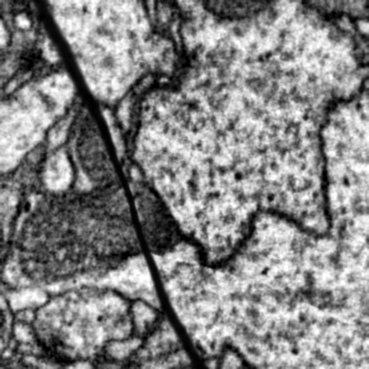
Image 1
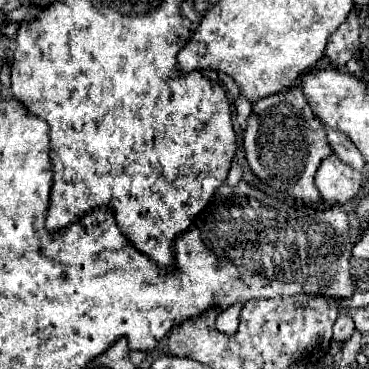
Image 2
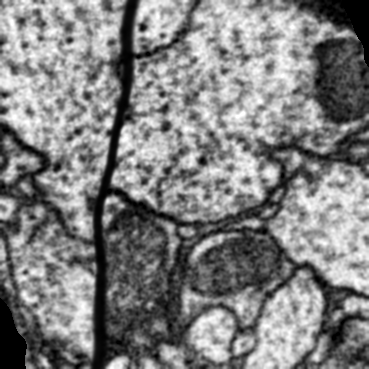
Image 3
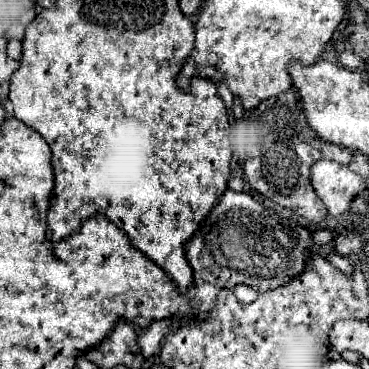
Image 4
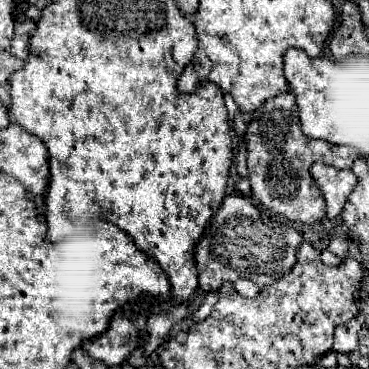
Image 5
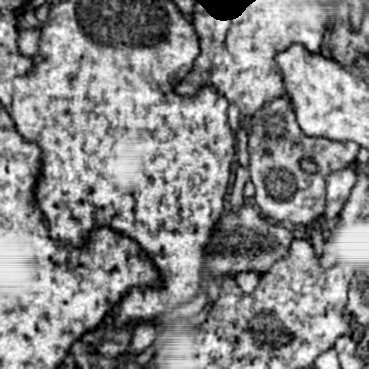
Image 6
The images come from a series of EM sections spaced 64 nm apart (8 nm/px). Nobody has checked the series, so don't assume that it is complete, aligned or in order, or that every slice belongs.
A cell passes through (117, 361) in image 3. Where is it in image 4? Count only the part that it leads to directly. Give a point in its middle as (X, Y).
(342, 263)

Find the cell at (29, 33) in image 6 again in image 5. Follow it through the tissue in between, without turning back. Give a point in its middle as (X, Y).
(19, 44)

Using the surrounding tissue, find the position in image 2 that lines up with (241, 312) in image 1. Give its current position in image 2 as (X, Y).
(106, 311)

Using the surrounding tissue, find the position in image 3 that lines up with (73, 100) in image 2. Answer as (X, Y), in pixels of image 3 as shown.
(222, 54)

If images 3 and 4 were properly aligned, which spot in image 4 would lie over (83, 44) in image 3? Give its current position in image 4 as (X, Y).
(19, 263)

